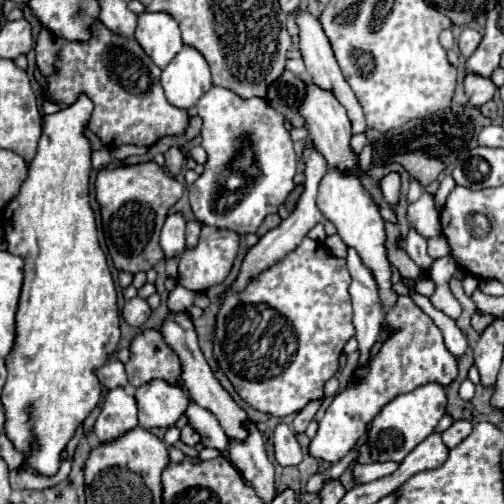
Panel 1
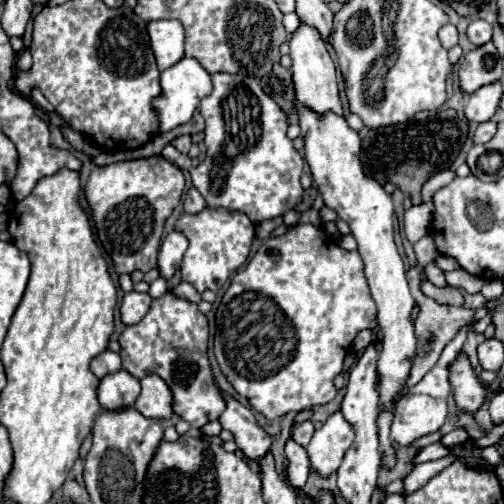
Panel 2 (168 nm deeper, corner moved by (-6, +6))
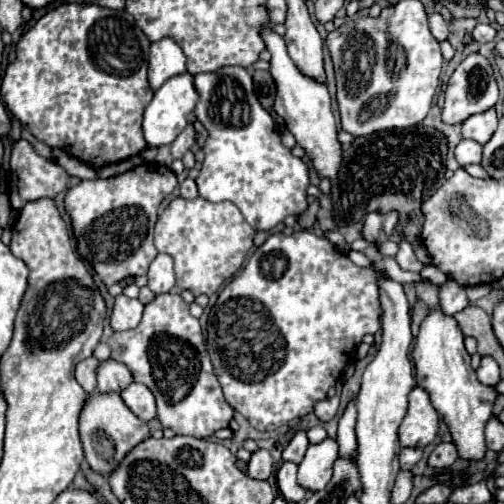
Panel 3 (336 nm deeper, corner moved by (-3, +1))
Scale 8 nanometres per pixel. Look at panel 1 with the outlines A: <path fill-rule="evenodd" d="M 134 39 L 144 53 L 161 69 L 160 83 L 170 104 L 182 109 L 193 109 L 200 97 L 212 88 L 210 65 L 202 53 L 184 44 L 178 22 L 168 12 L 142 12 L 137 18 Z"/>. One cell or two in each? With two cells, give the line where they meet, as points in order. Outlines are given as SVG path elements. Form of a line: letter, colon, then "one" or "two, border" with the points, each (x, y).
A: two, border (184, 44), (175, 56), (161, 69)

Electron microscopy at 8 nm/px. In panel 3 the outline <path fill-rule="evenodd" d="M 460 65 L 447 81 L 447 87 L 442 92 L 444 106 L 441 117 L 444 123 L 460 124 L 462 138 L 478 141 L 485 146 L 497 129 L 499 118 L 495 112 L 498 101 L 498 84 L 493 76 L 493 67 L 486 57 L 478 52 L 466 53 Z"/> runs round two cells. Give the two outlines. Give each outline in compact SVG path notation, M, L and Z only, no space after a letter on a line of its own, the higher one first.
M478 52L466 53L460 65L447 81L447 87L442 92L444 106L441 117L444 123L455 125L461 124L467 117L476 113L483 113L487 109L494 107L498 101L498 84L493 76L493 67L486 57Z
M494 106L462 121L460 124L462 138L478 141L479 144L485 146L498 126L499 118L495 111Z

